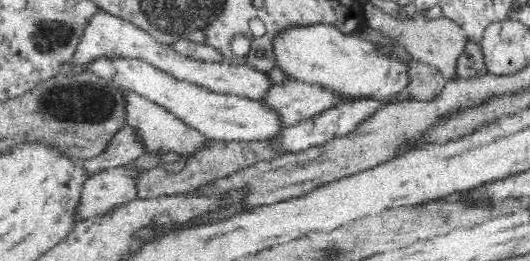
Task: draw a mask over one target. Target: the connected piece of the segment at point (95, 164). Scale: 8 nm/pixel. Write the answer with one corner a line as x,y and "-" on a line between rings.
128,127
121,128
114,136
107,138
105,149
95,157
78,161
84,177
130,165
141,155
141,146
135,142

